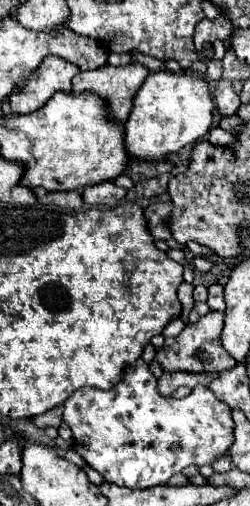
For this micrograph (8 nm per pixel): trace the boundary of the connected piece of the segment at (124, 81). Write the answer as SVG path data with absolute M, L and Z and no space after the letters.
M140 64L102 66L90 72L80 72L72 82L72 94L96 94L106 102L108 114L124 122L132 108L132 98L148 76L148 68Z

